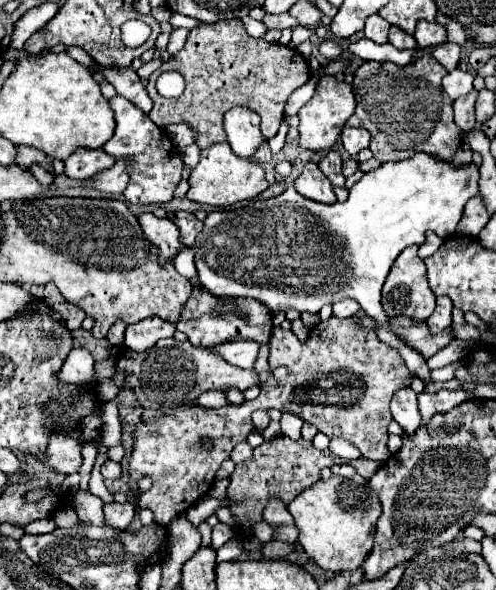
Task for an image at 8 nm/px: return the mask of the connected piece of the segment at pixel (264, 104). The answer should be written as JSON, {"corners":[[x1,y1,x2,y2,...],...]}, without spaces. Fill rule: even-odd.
{"corners":[[231,19,231,21,219,21,215,25,201,25,197,29,193,29,189,33,189,39,185,43,185,47,173,55,169,61,165,61,151,77,149,77,149,97,153,99,153,109,149,113,149,117,159,125,159,127,167,127,173,123,185,123,193,129,193,137,195,137,195,145,199,149,205,149,213,143,225,141,225,131,223,131,223,115,233,109,233,107,247,107,251,111,255,111,261,117,261,133,265,139,271,139,277,135,279,125,283,123,283,107,289,99,289,95,299,89,301,85,305,85,309,81,313,73,309,71,309,63,307,59,297,51,291,49,287,45,279,45,279,43,267,43,265,39,251,39,243,27,243,23,239,19],[165,71,177,71,183,75,185,79,185,91,179,99,165,99,157,93,155,89,155,81,161,73]]}

